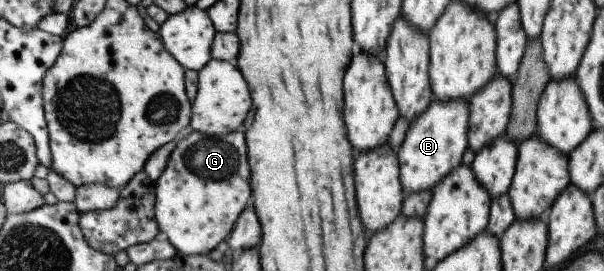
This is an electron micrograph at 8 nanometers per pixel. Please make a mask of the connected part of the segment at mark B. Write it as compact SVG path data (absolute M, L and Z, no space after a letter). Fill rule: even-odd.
M462 98L447 102L431 100L426 109L410 121L397 148L399 180L403 195L431 190L452 168L461 164L467 145L468 106Z

